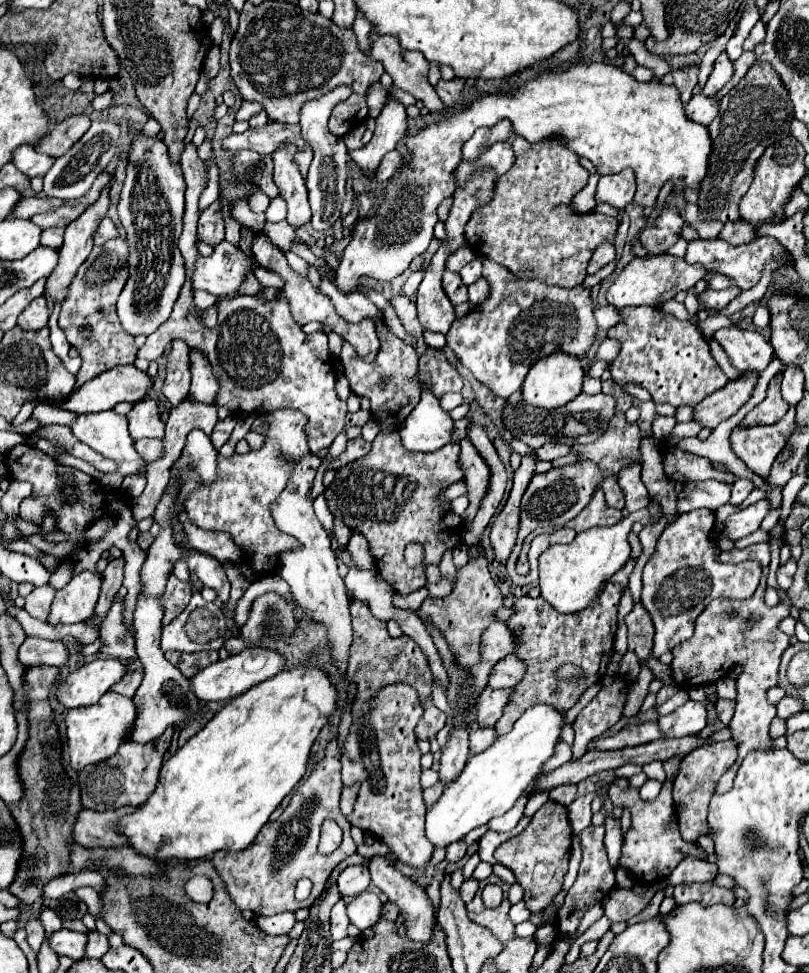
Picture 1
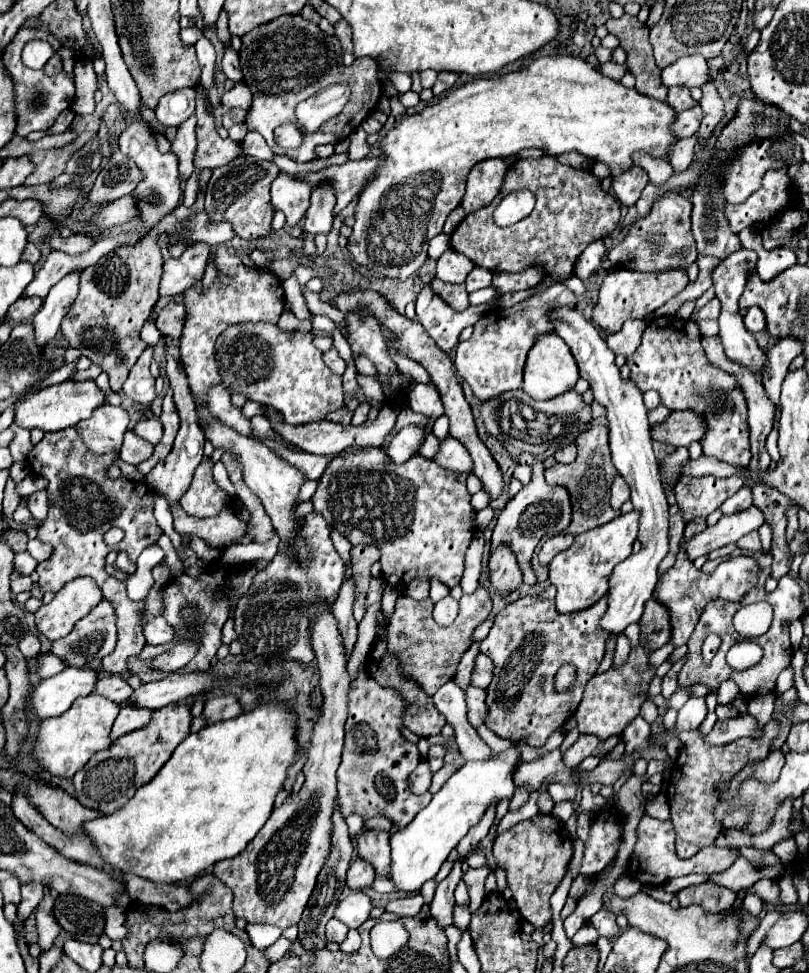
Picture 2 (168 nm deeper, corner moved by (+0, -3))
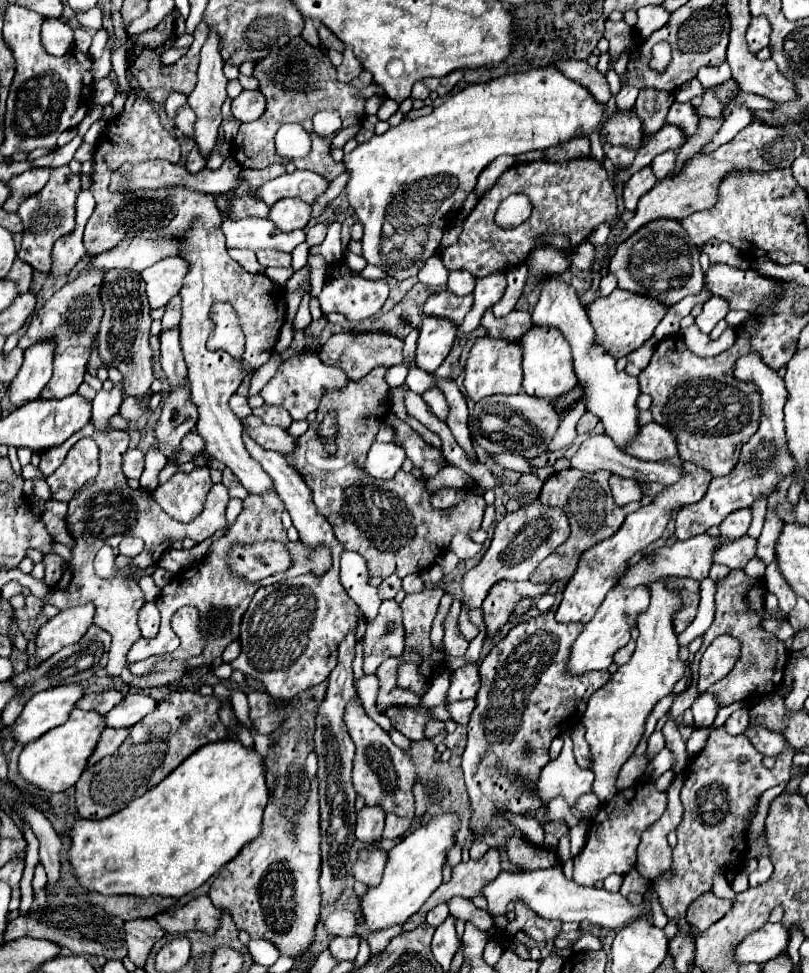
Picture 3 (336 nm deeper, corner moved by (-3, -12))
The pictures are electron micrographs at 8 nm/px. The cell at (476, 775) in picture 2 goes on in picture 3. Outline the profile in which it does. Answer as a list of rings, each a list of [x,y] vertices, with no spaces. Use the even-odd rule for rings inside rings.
[[[457,812],[437,814],[427,824],[421,824],[421,828],[415,828],[405,838],[401,838],[401,842],[387,852],[387,866],[381,884],[369,888],[369,892],[361,898],[363,916],[371,930],[407,922],[407,918],[415,914],[441,886],[445,858],[447,852],[455,846],[455,834],[459,826],[461,818]]]

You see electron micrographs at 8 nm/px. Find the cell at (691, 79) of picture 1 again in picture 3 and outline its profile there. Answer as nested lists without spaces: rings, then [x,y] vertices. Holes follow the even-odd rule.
[[[673,102],[669,114],[667,114],[667,122],[673,126],[683,128],[683,132],[687,136],[693,136],[699,124],[699,116],[697,110],[691,104],[681,104],[681,102]]]

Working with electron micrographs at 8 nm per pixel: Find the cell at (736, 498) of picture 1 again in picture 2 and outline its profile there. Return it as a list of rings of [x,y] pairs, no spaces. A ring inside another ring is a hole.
[[[742,487],[738,493],[734,493],[726,503],[722,503],[722,513],[724,515],[732,515],[732,513],[740,513],[744,509],[752,507],[752,493],[750,493],[750,487]]]

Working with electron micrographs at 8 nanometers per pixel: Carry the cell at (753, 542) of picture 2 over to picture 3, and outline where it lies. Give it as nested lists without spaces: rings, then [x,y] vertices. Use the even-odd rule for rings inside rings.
[[[741,536],[737,540],[721,544],[721,548],[715,552],[713,562],[725,564],[729,568],[745,568],[745,564],[757,554],[757,540],[751,536]]]

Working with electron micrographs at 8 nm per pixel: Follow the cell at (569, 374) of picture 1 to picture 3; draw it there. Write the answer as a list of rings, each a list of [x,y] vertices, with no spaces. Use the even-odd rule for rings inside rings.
[[[531,328],[523,338],[523,392],[529,396],[555,400],[569,394],[577,380],[571,360],[571,348],[563,340],[563,334],[555,332],[553,328]]]

